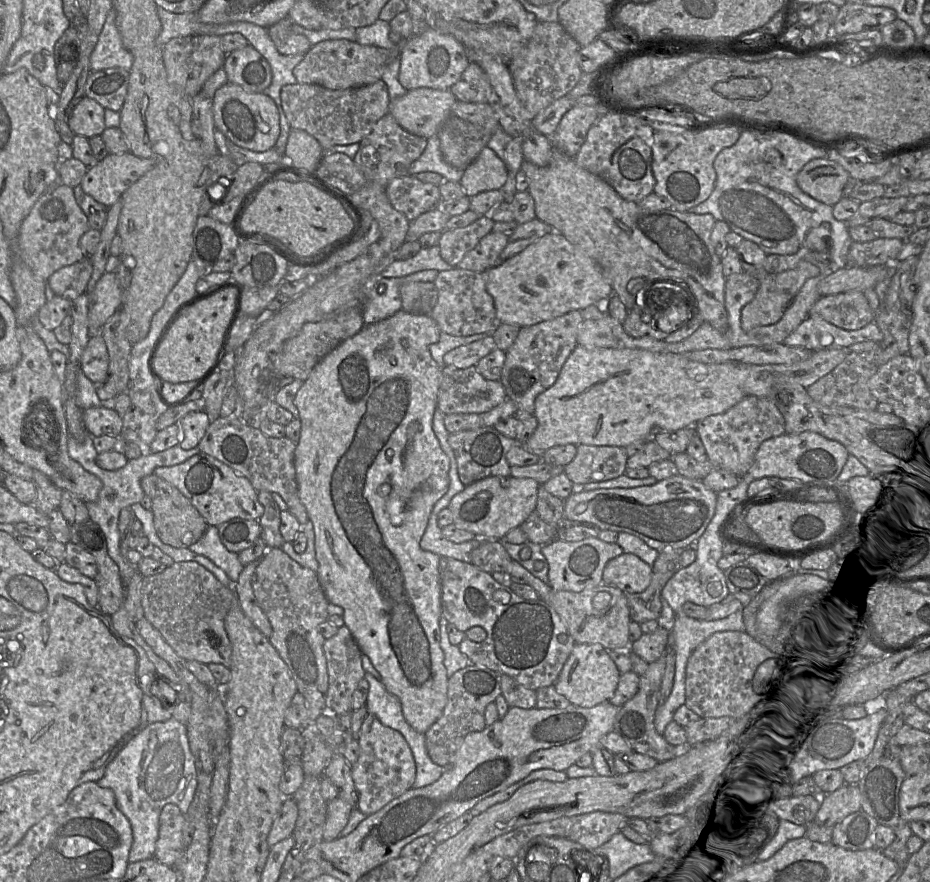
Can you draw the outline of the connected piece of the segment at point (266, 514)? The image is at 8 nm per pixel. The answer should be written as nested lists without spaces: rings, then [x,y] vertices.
[[[268,491],[257,492],[258,501],[263,506],[263,514],[258,519],[260,538],[267,547],[281,548],[285,542],[280,533],[280,510]]]

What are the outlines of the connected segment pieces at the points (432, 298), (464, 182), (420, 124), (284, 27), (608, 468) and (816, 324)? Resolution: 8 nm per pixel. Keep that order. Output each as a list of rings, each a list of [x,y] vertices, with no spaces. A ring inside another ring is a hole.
[[[409,282],[399,292],[402,310],[414,315],[430,315],[438,299],[434,282]]]
[[[484,147],[477,158],[463,171],[460,184],[469,198],[481,192],[500,190],[507,181],[508,171],[502,159]]]
[[[421,87],[389,102],[389,113],[406,131],[428,139],[437,135],[457,101],[449,90]]]
[[[285,17],[267,28],[269,36],[283,55],[306,54],[312,45],[304,35],[292,30],[293,25],[291,19]]]
[[[575,445],[575,458],[564,466],[564,473],[574,485],[607,481],[625,474],[627,454],[616,446]]]
[[[809,315],[784,342],[790,346],[820,350],[850,347],[864,341],[880,343],[882,340],[883,334],[874,321],[857,330],[845,330],[819,316]]]

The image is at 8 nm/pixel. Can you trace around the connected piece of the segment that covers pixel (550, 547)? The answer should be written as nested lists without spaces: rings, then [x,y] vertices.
[[[597,537],[575,542],[554,539],[542,545],[541,552],[548,564],[548,585],[552,591],[572,592],[580,592],[602,584],[603,570],[607,562],[624,553],[617,543],[607,543]]]

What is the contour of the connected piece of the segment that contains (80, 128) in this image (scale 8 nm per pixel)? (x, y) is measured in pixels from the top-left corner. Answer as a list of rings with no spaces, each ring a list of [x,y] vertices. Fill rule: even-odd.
[[[84,96],[74,107],[68,125],[75,135],[92,138],[101,136],[105,127],[105,108]]]

